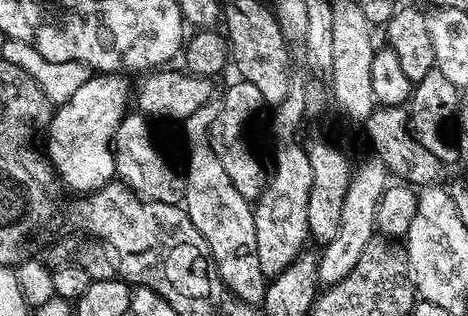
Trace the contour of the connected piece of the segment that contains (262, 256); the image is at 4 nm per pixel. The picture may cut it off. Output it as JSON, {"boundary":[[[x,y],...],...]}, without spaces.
{"boundary":[[[299,82],[292,83],[289,94],[274,109],[275,117],[271,120],[271,132],[275,135],[275,172],[270,173],[267,186],[254,201],[255,217],[253,226],[257,226],[257,258],[261,261],[261,270],[264,276],[270,278],[281,274],[298,258],[309,244],[309,186],[313,186],[313,174],[309,170],[309,158],[304,145],[295,144],[295,131],[302,126],[307,116],[305,106],[305,88]]]}

